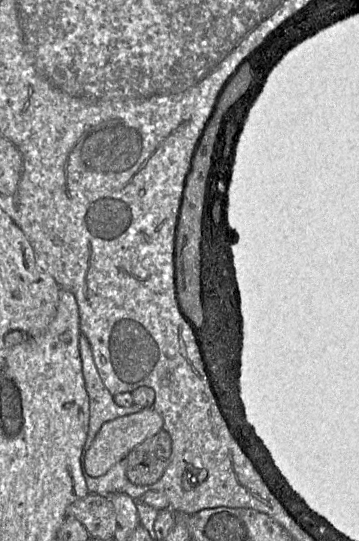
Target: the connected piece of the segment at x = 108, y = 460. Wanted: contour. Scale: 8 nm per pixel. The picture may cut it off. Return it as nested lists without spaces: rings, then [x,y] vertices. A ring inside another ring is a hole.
[[[145,408],[135,414],[104,423],[85,456],[86,472],[92,477],[105,475],[115,464],[125,459],[134,447],[161,430],[163,430],[163,419],[152,408]]]

